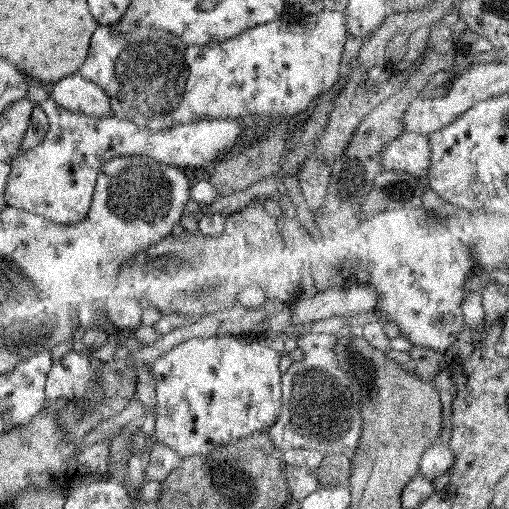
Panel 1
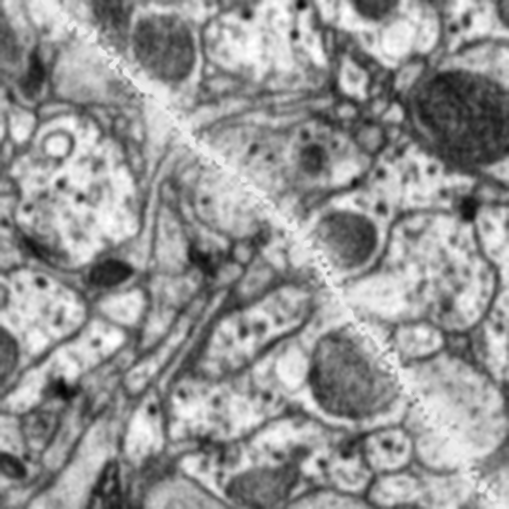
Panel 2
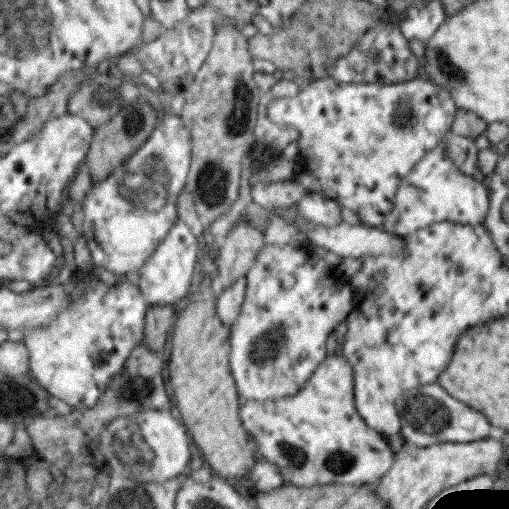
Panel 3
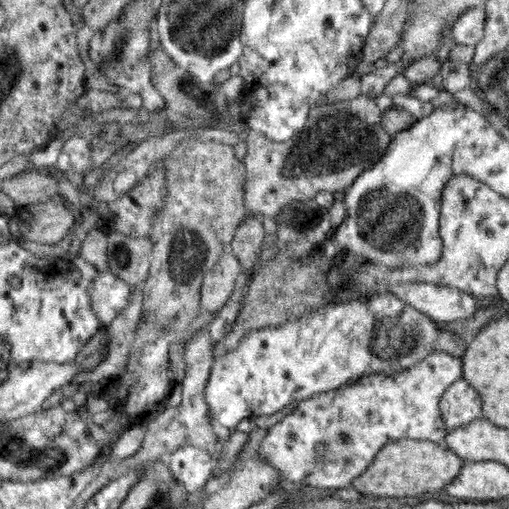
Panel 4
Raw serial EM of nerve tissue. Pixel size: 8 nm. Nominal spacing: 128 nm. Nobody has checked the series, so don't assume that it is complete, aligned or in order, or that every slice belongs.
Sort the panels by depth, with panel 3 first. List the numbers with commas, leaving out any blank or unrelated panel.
3, 2, 1, 4

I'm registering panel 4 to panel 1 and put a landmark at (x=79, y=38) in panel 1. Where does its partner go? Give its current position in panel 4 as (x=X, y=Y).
(x=475, y=366)

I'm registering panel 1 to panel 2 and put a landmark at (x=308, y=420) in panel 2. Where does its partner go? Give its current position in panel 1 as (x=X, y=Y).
(x=193, y=32)

